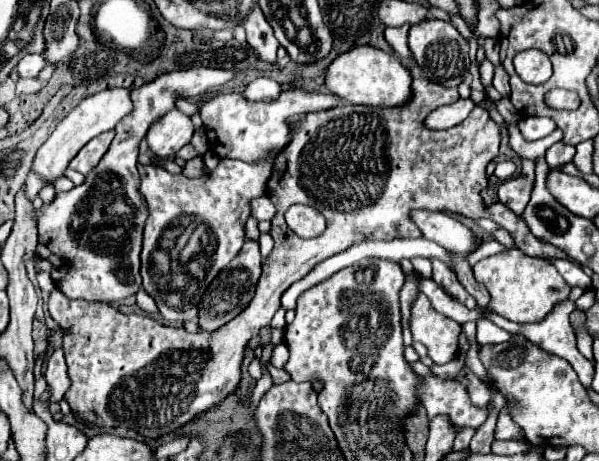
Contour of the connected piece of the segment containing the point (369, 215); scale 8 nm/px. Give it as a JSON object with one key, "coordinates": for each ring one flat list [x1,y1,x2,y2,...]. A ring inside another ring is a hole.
{"coordinates":[[385,27,385,41,393,47,393,51,405,61,413,83,411,83,411,99,403,103,403,107,367,107,367,105,341,105,329,111,307,113,299,121,289,123,293,137,281,149,281,153,273,161,273,173,267,181,267,195,277,207,277,215,273,217,271,237,275,239,275,247,269,259,263,263,263,273,257,283,257,291,249,307,239,313,231,323,211,331,211,333,187,333,185,329,175,329,169,325,161,325,151,317,143,315,125,315,113,309,107,303,87,303,83,299,67,299,61,291,49,293,49,315,55,319,59,327,63,327,63,349,67,355,67,373,71,379,71,387,65,393,65,401,69,403,73,415,87,425,93,427,125,427,135,429,139,435,147,435,147,421,163,421,165,429,157,423,151,429,151,435,167,435,197,415,217,407,227,395,235,393,241,383,241,361,247,343,261,331,261,327,269,325,275,311,281,307,283,291,305,277,317,263,323,259,345,251,347,247,361,243,365,239,395,239,395,237,421,237,417,225,411,223,411,209,431,209,431,211,459,211,467,217,481,219,493,215,493,219,511,233,517,247,533,257,541,259,569,259,565,251,543,243,527,231,527,225,505,205,485,207,481,199,481,191,487,187,489,177,485,173,489,161,497,157,501,129,489,117,489,113,481,107,475,107,469,117,445,131,431,131,425,127,425,117,441,107,455,103,459,99,457,89,447,89,435,85,433,81,419,75,417,63,411,59,411,51,407,47,407,27],[293,203,305,203,319,209,327,219,327,229,323,235,315,239,299,239,285,223,285,211]]}

